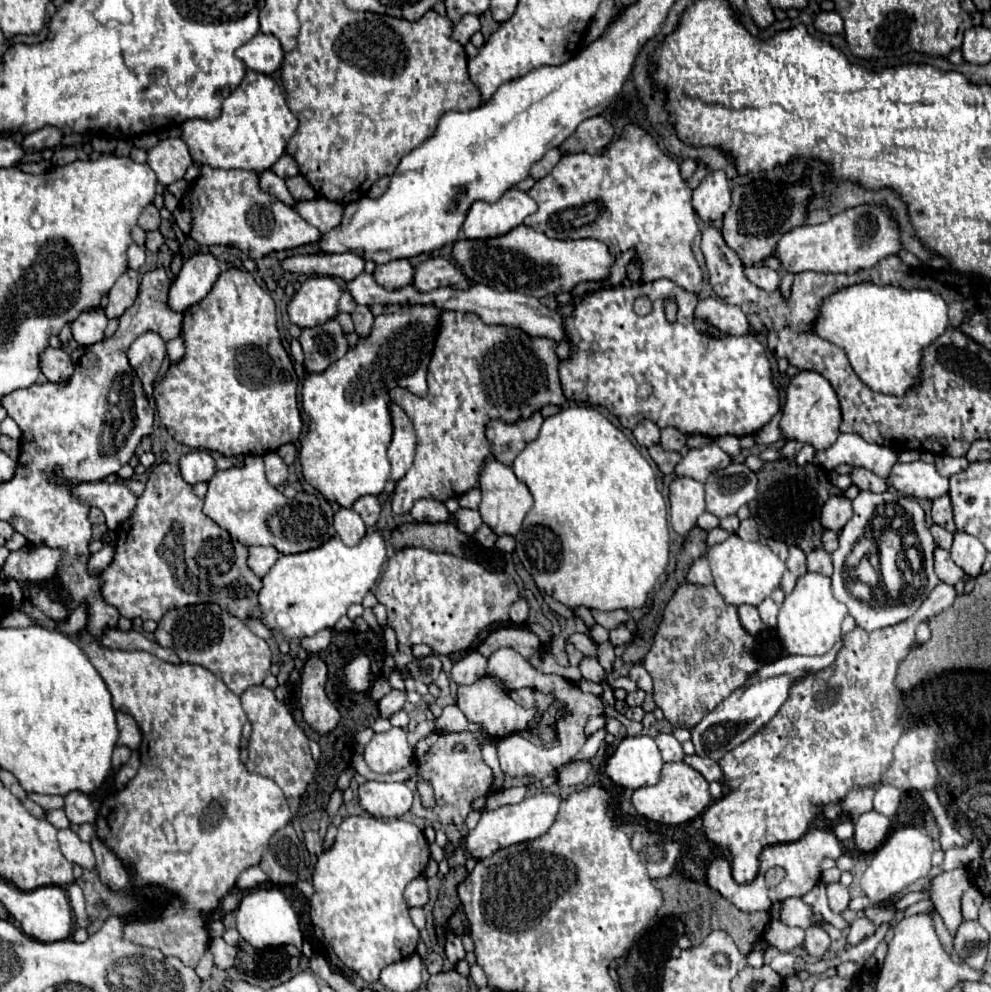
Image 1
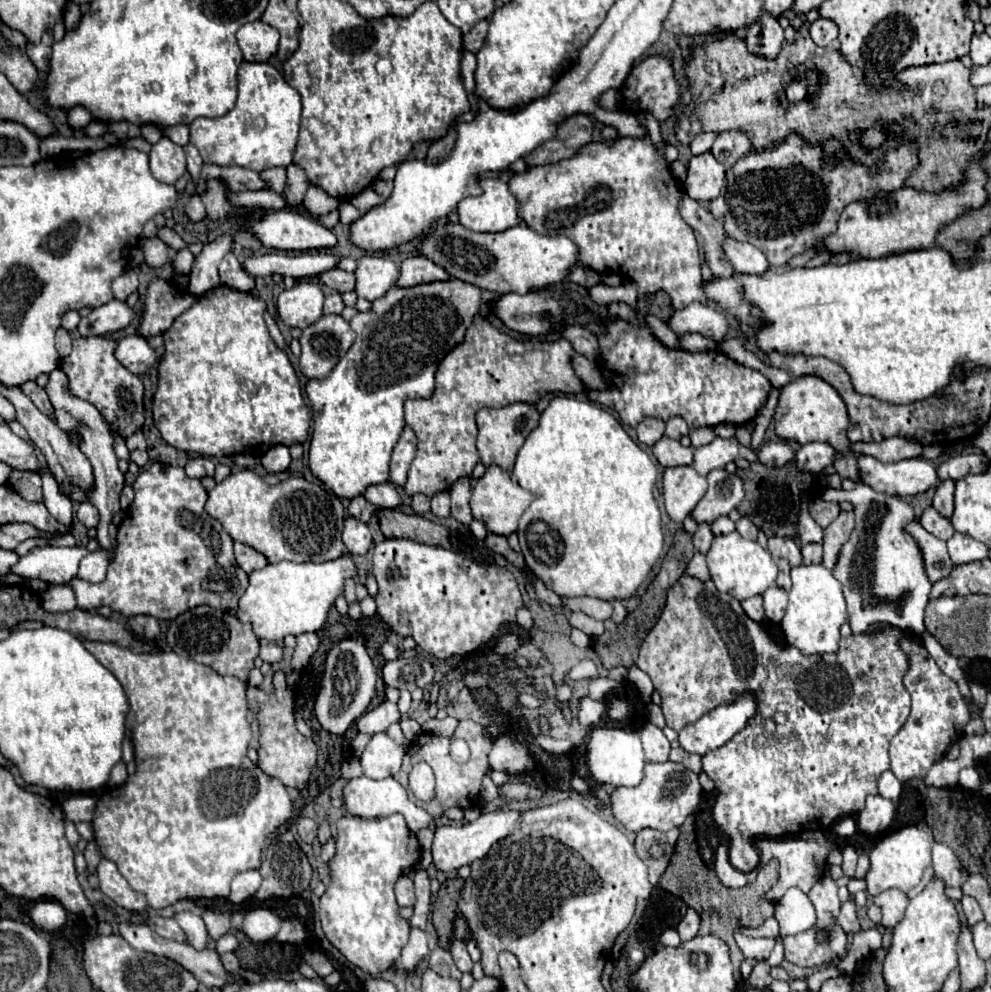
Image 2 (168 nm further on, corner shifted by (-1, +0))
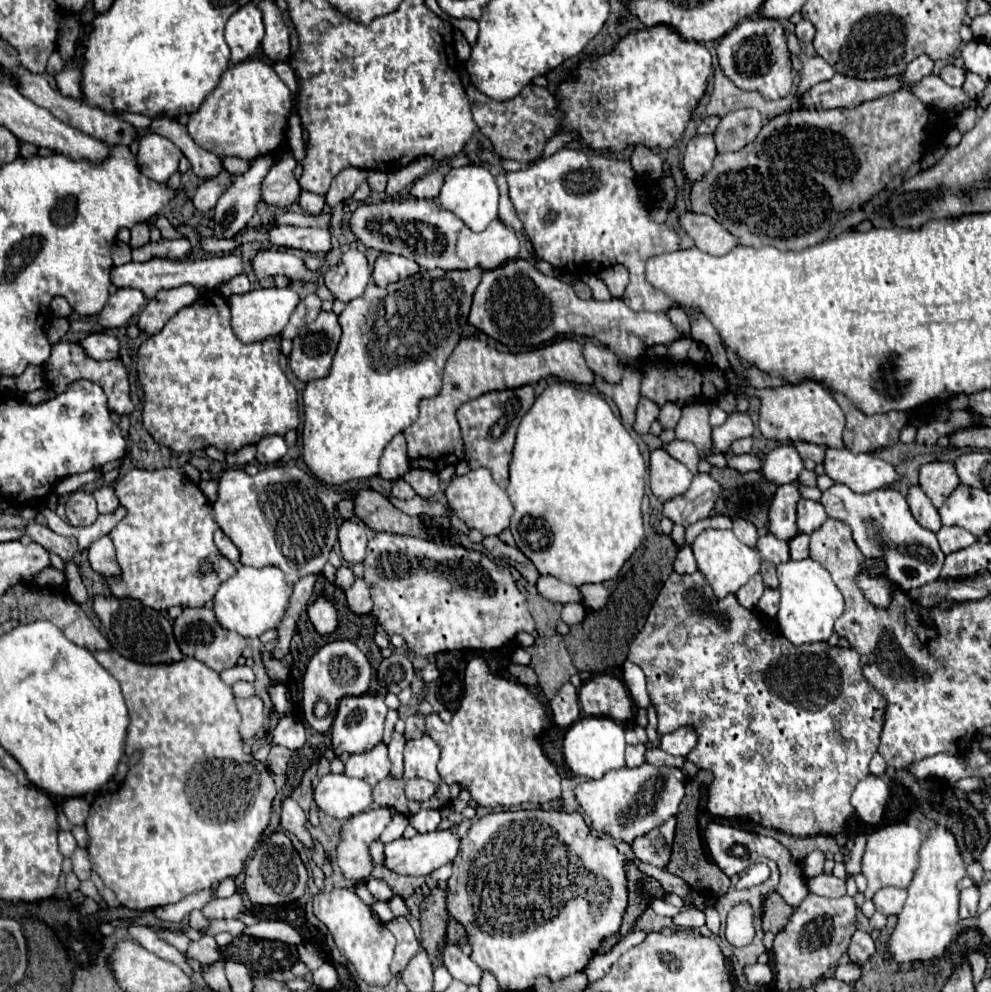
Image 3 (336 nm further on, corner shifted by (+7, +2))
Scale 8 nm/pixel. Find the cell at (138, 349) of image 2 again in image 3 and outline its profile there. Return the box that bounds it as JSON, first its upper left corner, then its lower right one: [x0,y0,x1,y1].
[80,332,120,360]

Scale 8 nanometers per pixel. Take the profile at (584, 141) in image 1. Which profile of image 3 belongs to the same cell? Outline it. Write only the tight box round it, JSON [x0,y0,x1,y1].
[468,84,560,162]

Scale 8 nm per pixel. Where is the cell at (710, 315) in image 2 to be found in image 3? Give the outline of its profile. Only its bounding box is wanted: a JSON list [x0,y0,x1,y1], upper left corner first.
[468,258,680,364]

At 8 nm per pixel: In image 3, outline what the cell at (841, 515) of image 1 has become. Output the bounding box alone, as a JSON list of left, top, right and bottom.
[796,500,826,534]

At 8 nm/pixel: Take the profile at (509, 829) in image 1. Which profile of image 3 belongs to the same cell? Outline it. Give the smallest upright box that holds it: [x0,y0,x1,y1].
[384,830,460,876]

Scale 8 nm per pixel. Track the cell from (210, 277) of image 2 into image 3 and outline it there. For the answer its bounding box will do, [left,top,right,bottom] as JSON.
[214,144,290,238]

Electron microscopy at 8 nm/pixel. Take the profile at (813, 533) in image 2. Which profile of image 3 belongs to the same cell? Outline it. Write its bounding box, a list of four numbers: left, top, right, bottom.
[768,482,800,540]

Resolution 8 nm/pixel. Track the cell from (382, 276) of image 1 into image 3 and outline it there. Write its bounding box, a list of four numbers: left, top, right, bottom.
[322,250,372,302]

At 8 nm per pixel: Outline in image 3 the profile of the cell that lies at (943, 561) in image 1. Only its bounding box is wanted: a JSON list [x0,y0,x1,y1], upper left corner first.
[820,484,944,592]

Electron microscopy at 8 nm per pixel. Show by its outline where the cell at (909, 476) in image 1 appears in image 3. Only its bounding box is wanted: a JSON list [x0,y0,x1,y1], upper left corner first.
[824,448,898,492]

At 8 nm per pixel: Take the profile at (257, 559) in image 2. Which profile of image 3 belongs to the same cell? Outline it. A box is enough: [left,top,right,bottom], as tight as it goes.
[214,528,240,564]

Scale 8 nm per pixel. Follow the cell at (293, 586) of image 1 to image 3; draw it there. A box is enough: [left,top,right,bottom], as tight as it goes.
[214,566,292,638]

